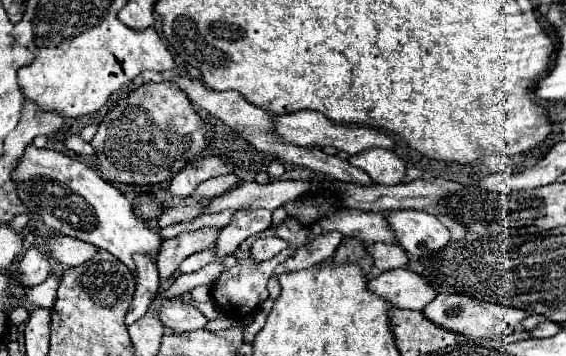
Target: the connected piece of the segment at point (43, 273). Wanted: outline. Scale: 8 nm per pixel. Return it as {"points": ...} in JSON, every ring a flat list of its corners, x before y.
{"points":[[30,247,20,265,18,265,18,281,20,285,24,287,34,287,38,283,42,283,50,271,52,271,52,265,50,265,50,257,46,253,40,253,38,247]]}

